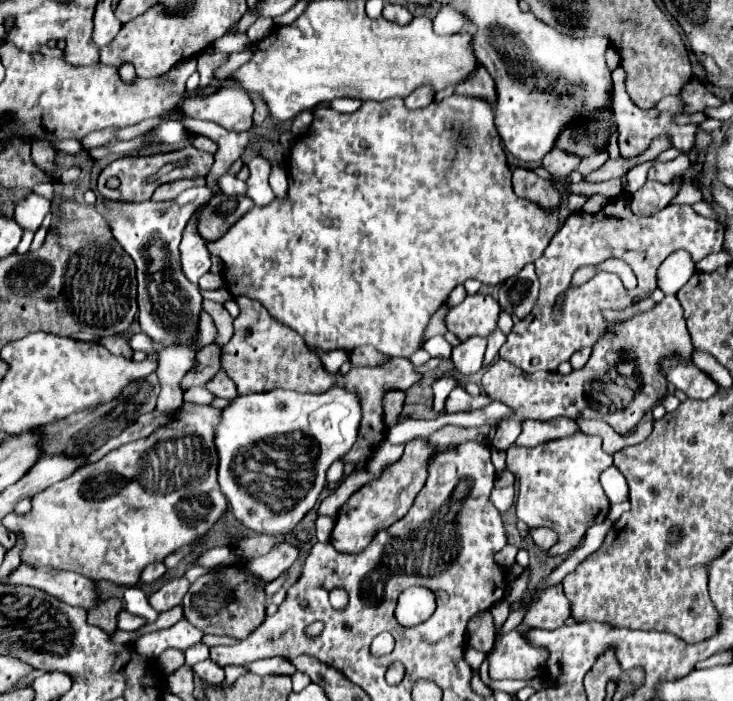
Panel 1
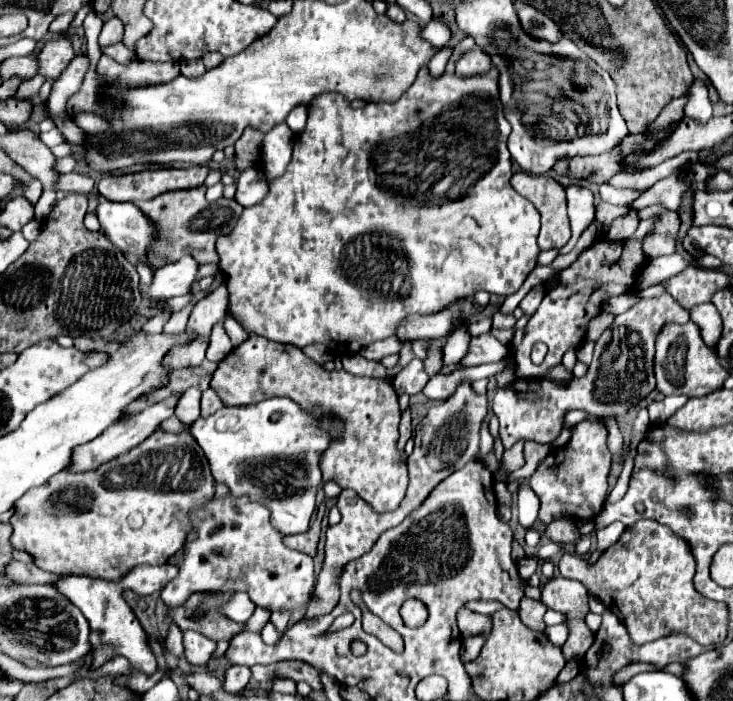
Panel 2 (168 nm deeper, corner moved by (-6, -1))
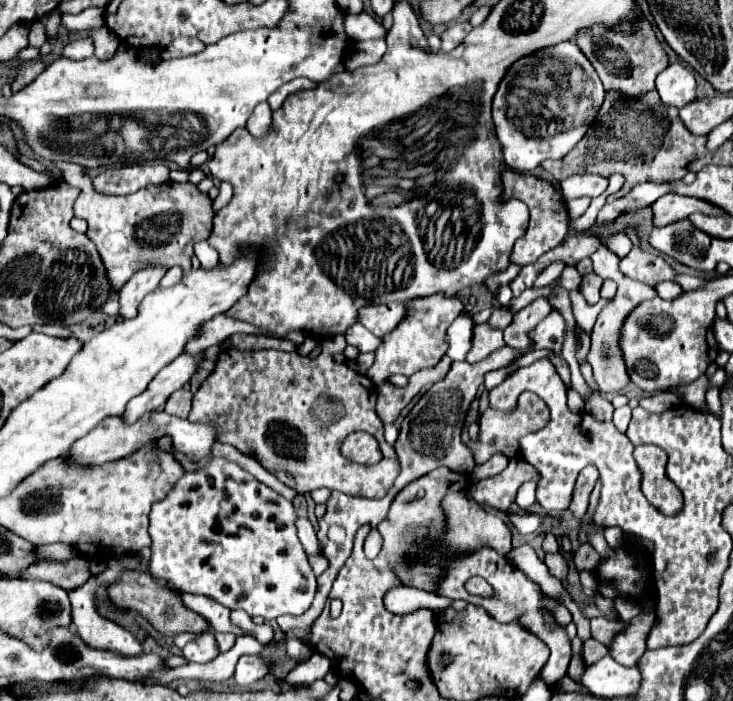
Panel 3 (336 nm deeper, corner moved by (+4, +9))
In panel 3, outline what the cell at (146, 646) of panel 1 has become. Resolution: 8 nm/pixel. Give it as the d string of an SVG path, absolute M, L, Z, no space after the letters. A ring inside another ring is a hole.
M202 632L202 634L196 634L194 640L190 640L184 650L182 650L182 656L188 658L190 662L208 662L212 658L218 656L218 646L216 646L216 640L214 640L214 632Z

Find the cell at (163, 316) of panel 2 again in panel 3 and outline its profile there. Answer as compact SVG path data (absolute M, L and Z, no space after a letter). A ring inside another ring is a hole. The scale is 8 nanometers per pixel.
M174 266L168 269L164 278L162 278L160 285L162 287L173 287L181 281L183 271L179 266Z

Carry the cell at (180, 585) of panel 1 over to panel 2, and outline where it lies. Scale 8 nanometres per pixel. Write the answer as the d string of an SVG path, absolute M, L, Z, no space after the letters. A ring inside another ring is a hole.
M224 496L224 498L212 498L202 508L196 508L188 514L190 524L194 526L194 540L184 542L184 558L180 562L178 576L170 580L162 592L160 598L168 608L176 608L178 604L184 604L184 600L194 592L210 592L210 594L236 594L246 592L250 600L258 608L266 608L268 612L294 612L302 604L314 598L314 564L312 558L304 552L290 550L284 546L284 534L278 532L270 524L270 512L266 506L252 502L248 496Z

